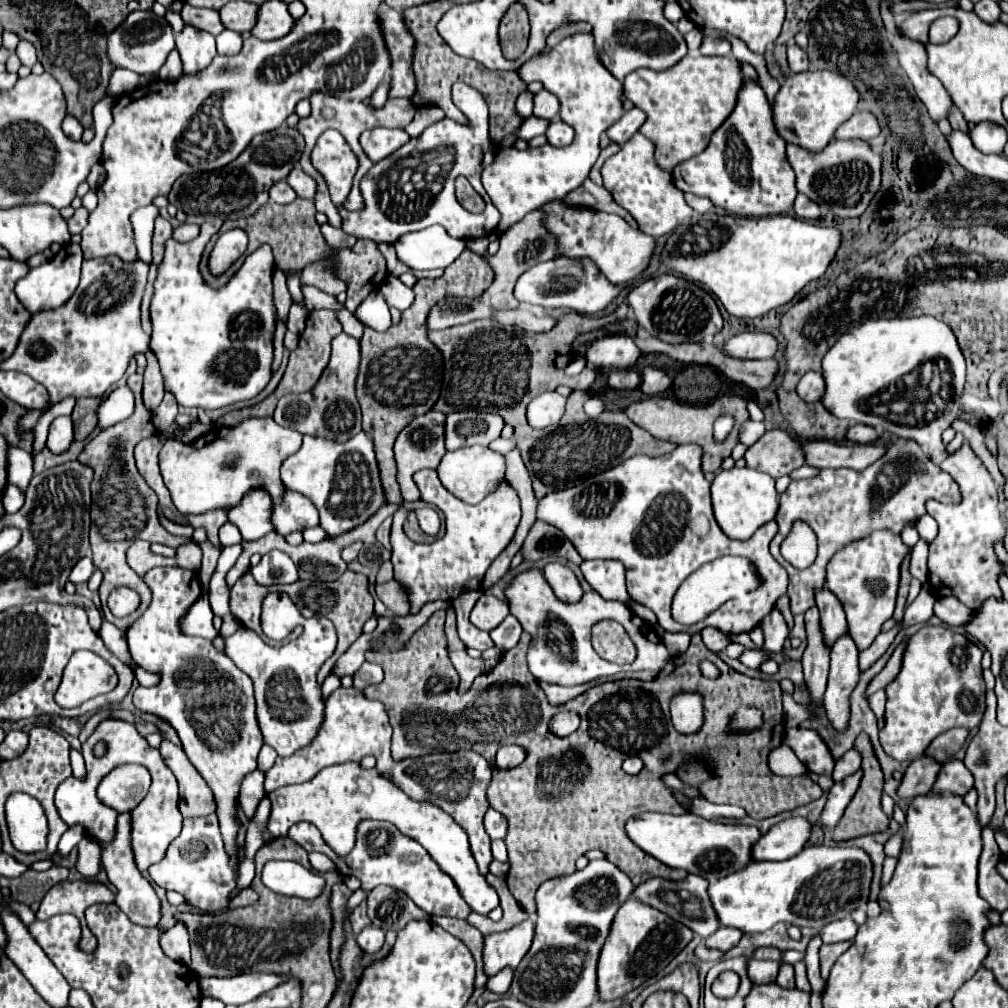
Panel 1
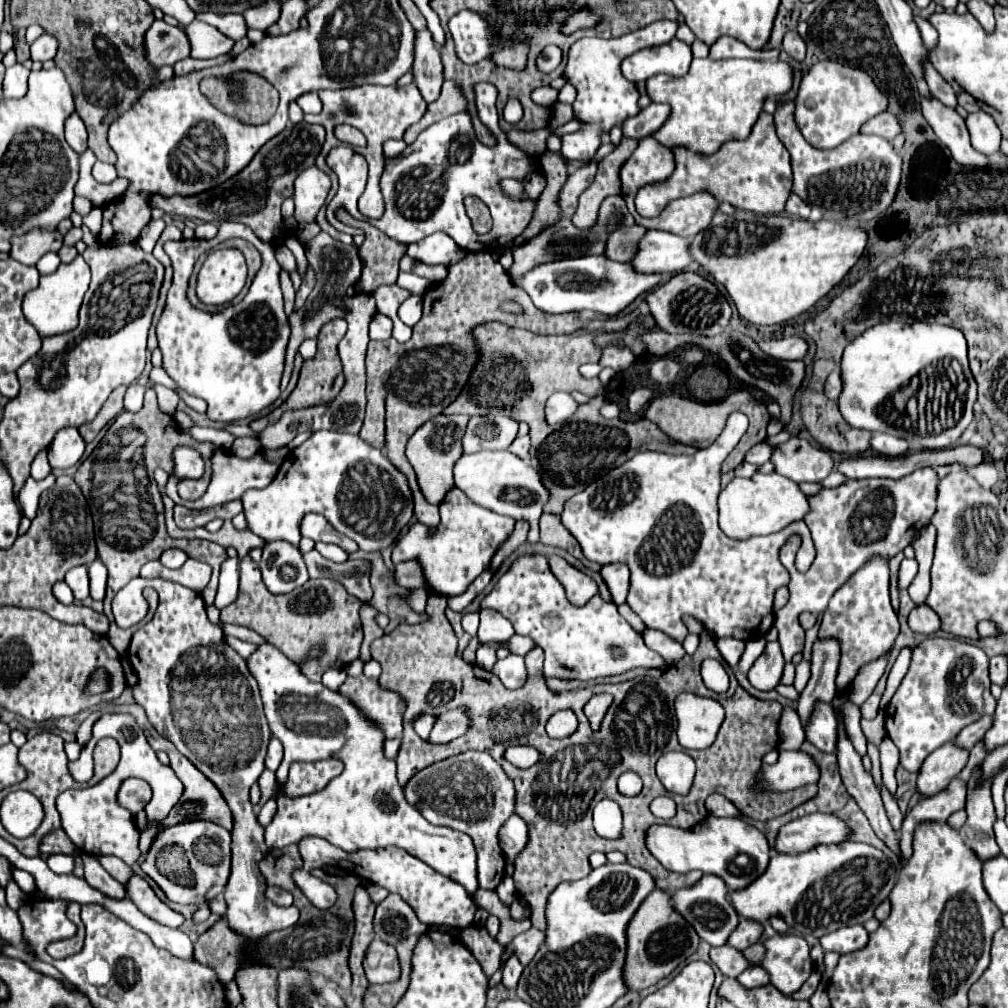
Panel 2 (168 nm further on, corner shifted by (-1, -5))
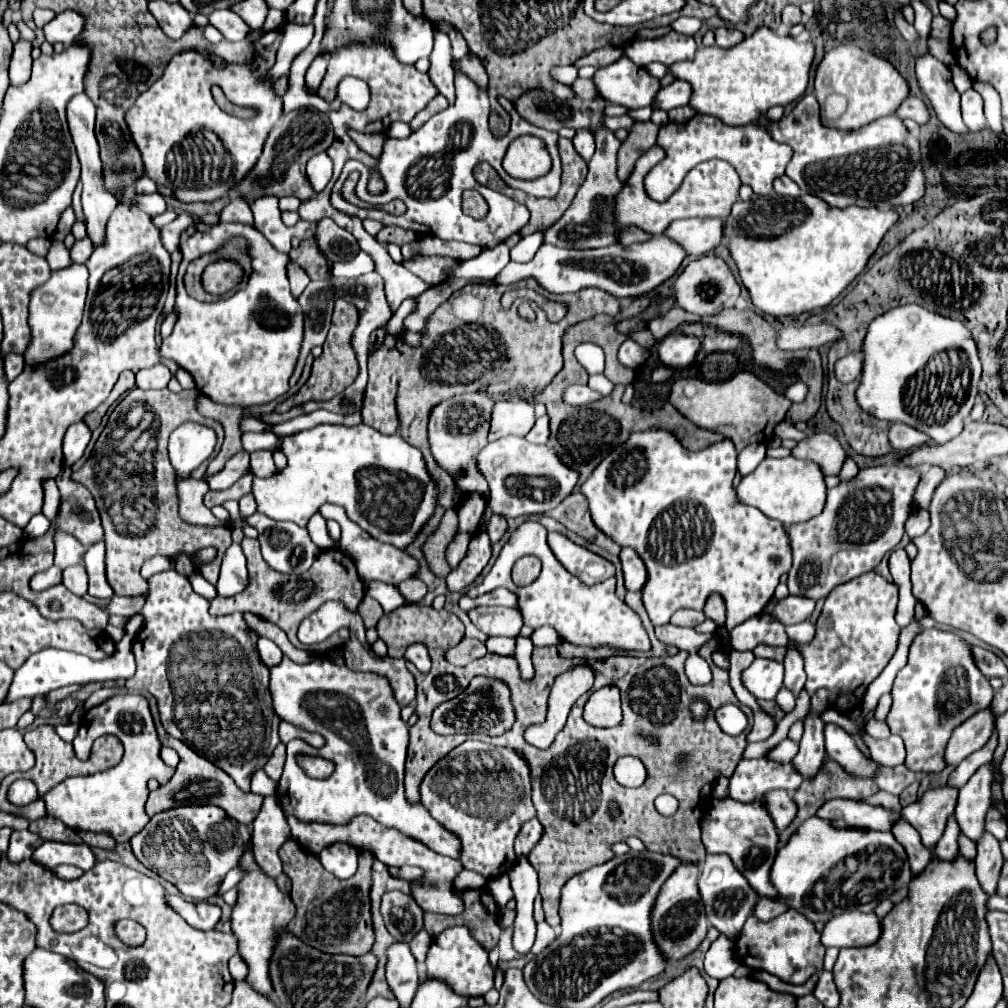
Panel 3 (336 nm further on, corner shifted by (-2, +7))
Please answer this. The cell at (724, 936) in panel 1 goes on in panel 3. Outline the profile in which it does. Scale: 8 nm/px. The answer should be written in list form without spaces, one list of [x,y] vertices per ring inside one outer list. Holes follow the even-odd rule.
[[[762,897],[760,903],[754,907],[754,915],[758,919],[764,919],[764,921],[770,921],[770,919],[774,919],[776,915],[780,915],[784,911],[788,911],[788,905],[786,905],[786,901],[782,897],[778,897],[778,899]]]

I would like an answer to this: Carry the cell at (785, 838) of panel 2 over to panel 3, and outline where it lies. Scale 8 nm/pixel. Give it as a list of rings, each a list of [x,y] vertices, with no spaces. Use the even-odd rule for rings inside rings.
[[[832,799],[818,809],[818,815],[822,819],[832,819],[834,823],[840,823],[840,827],[868,827],[878,831],[890,831],[892,825],[902,817],[894,809],[868,805],[854,799]]]

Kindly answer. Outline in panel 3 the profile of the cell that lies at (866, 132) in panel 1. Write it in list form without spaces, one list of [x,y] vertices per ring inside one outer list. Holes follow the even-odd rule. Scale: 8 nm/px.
[[[908,97],[902,105],[900,111],[896,113],[900,119],[914,119],[920,125],[926,125],[930,119],[930,111],[926,107],[926,103],[918,97]]]

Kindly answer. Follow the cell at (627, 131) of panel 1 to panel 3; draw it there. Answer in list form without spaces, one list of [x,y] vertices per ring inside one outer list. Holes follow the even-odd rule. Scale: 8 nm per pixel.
[[[676,79],[674,83],[670,83],[668,87],[662,87],[660,93],[656,95],[656,109],[664,109],[670,111],[674,107],[682,107],[690,103],[690,95],[692,95],[692,85],[688,81]]]

